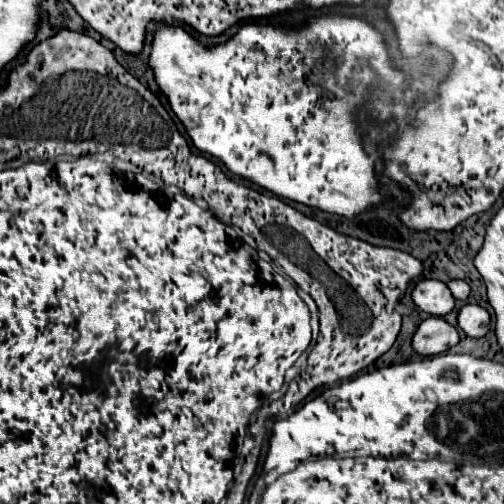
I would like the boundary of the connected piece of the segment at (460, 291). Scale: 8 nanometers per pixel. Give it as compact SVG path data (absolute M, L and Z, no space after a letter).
M452 280L452 282L448 282L448 288L454 294L454 298L458 298L458 300L466 300L470 296L470 286L464 280Z

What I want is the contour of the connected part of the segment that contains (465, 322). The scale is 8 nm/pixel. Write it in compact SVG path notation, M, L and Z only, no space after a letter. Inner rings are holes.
M466 304L458 314L458 326L466 332L466 336L482 338L490 326L490 314L478 304Z

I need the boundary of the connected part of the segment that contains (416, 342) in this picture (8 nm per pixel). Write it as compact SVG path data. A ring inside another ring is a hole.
M426 318L414 338L412 338L412 348L420 354L420 356L436 356L442 354L450 348L454 348L460 342L460 334L458 328L454 328L452 324L448 324L444 318Z

